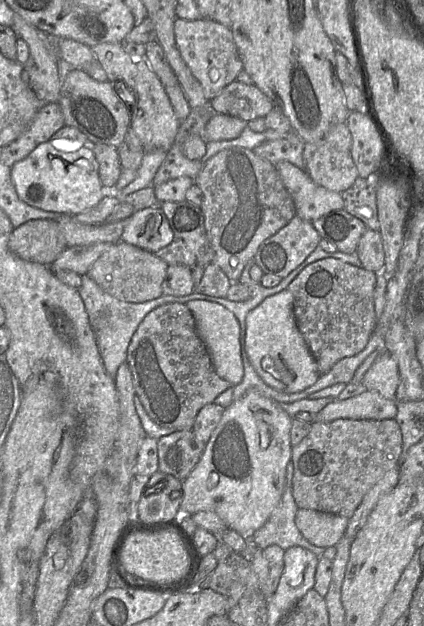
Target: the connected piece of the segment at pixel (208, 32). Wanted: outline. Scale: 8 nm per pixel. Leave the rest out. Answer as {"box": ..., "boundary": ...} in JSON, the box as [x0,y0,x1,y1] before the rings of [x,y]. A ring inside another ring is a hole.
{"box":[174,18,243,100],"boundary":[[[176,18],[174,36],[182,59],[202,86],[207,100],[212,100],[225,86],[237,80],[237,75],[243,67],[230,28],[225,27],[213,18],[197,20]]]}

